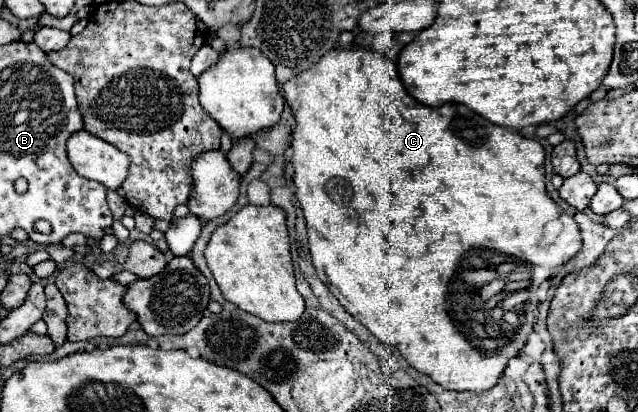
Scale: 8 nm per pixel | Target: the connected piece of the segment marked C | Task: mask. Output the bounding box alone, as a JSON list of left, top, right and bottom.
[284,40,582,392]

